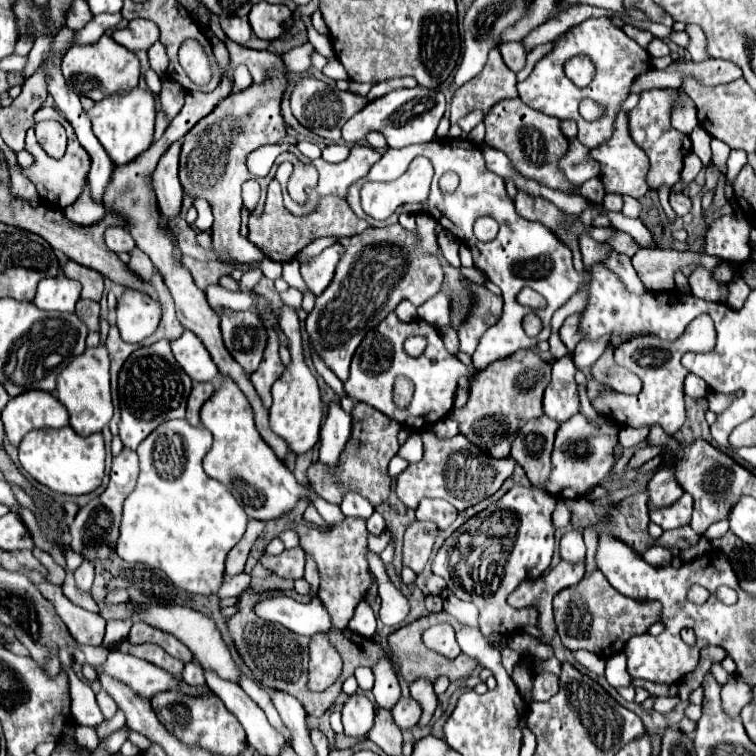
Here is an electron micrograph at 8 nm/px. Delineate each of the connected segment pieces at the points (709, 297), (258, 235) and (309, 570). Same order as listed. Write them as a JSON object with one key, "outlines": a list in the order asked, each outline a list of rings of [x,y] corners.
{"outlines":[[[[697,265],[691,275],[689,275],[689,285],[691,285],[691,293],[699,299],[705,301],[715,301],[715,303],[727,303],[727,283],[715,281],[713,279],[713,271],[707,271],[705,267]]],[[[273,179],[269,183],[269,191],[267,191],[267,201],[265,201],[265,211],[261,217],[253,217],[249,215],[249,235],[247,239],[259,247],[263,251],[265,257],[269,257],[271,261],[279,261],[279,263],[289,263],[295,259],[295,255],[307,247],[313,239],[323,237],[323,235],[337,235],[337,237],[351,237],[357,233],[363,233],[369,227],[367,221],[359,219],[353,209],[349,207],[345,199],[335,197],[333,195],[321,197],[315,213],[311,213],[309,217],[295,217],[291,215],[285,205],[283,205],[283,197],[281,197],[281,187],[279,181]]],[[[307,555],[307,567],[305,567],[303,579],[309,583],[309,597],[317,595],[317,589],[319,589],[319,573],[317,573],[315,561],[313,561],[309,555]]]]}

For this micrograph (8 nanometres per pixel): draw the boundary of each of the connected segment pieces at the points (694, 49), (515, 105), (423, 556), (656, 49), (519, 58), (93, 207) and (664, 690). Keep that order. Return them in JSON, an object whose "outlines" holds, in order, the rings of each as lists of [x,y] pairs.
{"outlines":[[[[687,25],[685,29],[691,37],[691,43],[687,47],[687,51],[691,53],[693,61],[695,63],[701,63],[701,61],[707,61],[709,59],[709,53],[707,53],[707,41],[705,41],[705,33],[701,31],[701,27],[697,25]]],[[[517,97],[517,99],[503,99],[497,105],[493,105],[485,115],[485,127],[487,127],[485,145],[503,151],[511,159],[513,169],[519,175],[533,179],[551,189],[559,191],[573,189],[557,169],[559,157],[567,151],[567,137],[559,129],[559,119],[527,107]]],[[[413,521],[403,539],[403,565],[411,567],[415,573],[421,573],[433,551],[433,543],[439,529],[433,523]]],[[[653,37],[653,41],[649,43],[647,51],[649,51],[651,57],[665,57],[665,55],[669,55],[669,47],[667,47],[667,43],[661,41],[661,39],[657,39],[657,37]]],[[[501,43],[499,51],[503,55],[505,65],[511,71],[517,73],[517,71],[521,71],[525,67],[525,49],[523,49],[521,43]]],[[[85,185],[83,193],[79,195],[79,199],[63,209],[65,217],[81,227],[91,227],[95,223],[99,223],[105,217],[105,207],[97,201],[93,201],[91,193],[89,193],[89,185]]],[[[633,679],[632,685],[634,687],[645,688],[651,696],[665,696],[665,697],[675,697],[678,693],[678,684],[657,684],[650,681],[642,679]]]]}

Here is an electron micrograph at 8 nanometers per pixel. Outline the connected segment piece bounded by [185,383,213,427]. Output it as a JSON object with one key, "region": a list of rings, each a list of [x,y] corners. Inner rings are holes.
{"region":[[[193,383],[193,391],[191,391],[189,399],[187,399],[187,417],[185,417],[191,425],[197,427],[201,423],[199,421],[199,409],[211,397],[211,393],[213,393],[211,383]]]}

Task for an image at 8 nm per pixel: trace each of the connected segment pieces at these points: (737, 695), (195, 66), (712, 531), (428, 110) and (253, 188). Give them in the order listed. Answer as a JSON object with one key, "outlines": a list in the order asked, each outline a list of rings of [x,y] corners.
{"outlines":[[[[731,675],[731,681],[721,689],[721,699],[723,699],[723,709],[729,715],[739,715],[743,705],[751,701],[751,687],[741,681],[741,677]]],[[[189,39],[189,41],[185,41],[181,45],[179,63],[181,63],[181,67],[185,69],[185,73],[189,75],[189,79],[195,85],[207,85],[211,81],[213,69],[211,69],[209,57],[207,57],[207,53],[203,51],[203,47],[197,41]]],[[[717,521],[717,523],[713,523],[713,525],[707,529],[705,537],[707,537],[707,539],[721,537],[721,535],[725,535],[725,533],[727,533],[727,529],[729,529],[729,521]]],[[[413,87],[413,89],[395,89],[375,101],[371,101],[363,111],[353,115],[343,125],[345,143],[365,143],[371,131],[379,131],[385,135],[389,147],[409,147],[417,143],[431,141],[435,137],[437,125],[445,115],[445,95],[437,89]]],[[[247,181],[245,185],[243,185],[243,205],[249,209],[249,211],[253,211],[255,209],[255,205],[257,205],[257,199],[259,199],[259,185],[257,185],[257,181]]]]}

